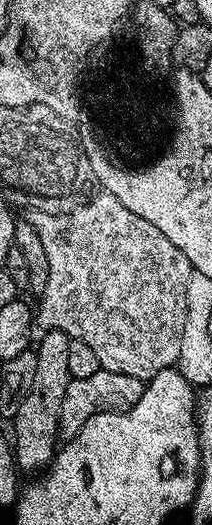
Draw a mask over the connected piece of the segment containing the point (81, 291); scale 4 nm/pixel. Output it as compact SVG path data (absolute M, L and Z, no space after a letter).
M104 192L98 195L66 209L69 210L66 214L44 214L41 210L23 214L24 221L39 232L49 265L47 284L39 292L41 307L36 307L35 318L45 330L58 330L70 340L91 344L102 370L148 380L177 365L187 320L187 284L195 271L187 256L159 228L143 220L143 216L127 212L115 196Z

